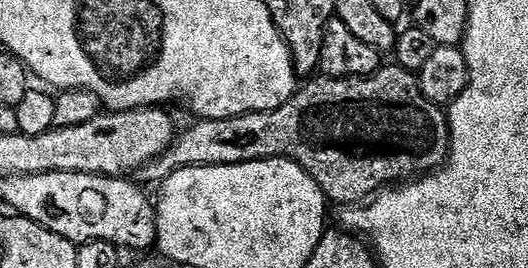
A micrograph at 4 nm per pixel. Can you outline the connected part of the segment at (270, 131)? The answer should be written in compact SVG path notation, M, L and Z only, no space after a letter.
M380 66L374 71L373 76L350 76L347 80L335 80L333 78L310 78L305 81L306 84L295 91L294 96L284 106L280 106L271 112L249 112L243 116L233 116L227 120L203 120L199 119L198 124L191 128L186 128L177 133L172 142L172 146L163 156L157 156L152 162L148 162L143 168L137 169L136 180L139 185L146 184L161 185L162 181L168 179L177 168L195 168L196 166L224 166L225 164L243 164L253 160L263 158L285 158L296 162L304 169L311 178L320 186L320 190L326 196L327 201L338 203L338 206L354 206L367 198L373 197L379 190L393 185L395 182L406 182L419 174L429 174L442 167L450 154L450 126L448 116L439 105L433 104L418 88L418 77L413 72L404 70L397 66Z

